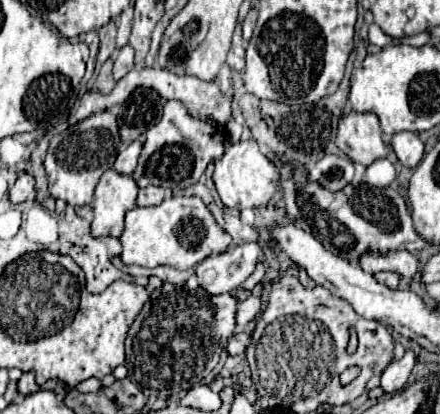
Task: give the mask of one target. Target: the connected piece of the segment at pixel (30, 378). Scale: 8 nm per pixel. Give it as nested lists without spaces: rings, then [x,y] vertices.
[[[29,371],[29,373],[23,373],[21,375],[21,379],[19,379],[19,383],[17,383],[17,391],[21,393],[21,395],[31,395],[31,393],[35,393],[35,391],[39,391],[41,387],[35,383],[35,375]]]

